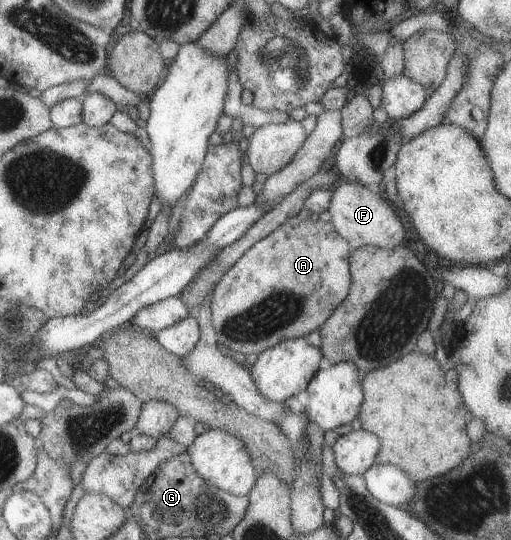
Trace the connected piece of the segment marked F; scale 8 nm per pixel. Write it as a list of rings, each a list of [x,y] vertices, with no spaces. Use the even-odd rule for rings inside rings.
[[[340,181],[338,186],[330,191],[330,201],[328,201],[328,215],[330,223],[349,244],[349,248],[368,245],[390,249],[398,247],[404,243],[404,227],[397,217],[397,213],[392,211],[392,207],[382,199],[381,194],[372,193],[366,186],[355,183],[354,181]]]

